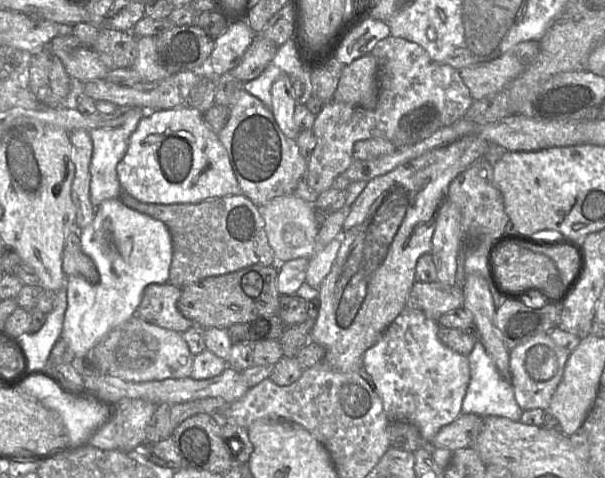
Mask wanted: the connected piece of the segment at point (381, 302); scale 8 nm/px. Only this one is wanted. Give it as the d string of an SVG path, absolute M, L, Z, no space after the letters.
M467 136L431 150L368 181L352 203L339 237L340 248L330 272L318 289L320 309L309 336L309 341L325 349L323 362L330 368L342 373L362 370L364 353L406 307L408 295L416 282L417 261L423 254L431 253L437 214L448 199L449 184L472 163L484 159L489 147L490 144L482 138Z

